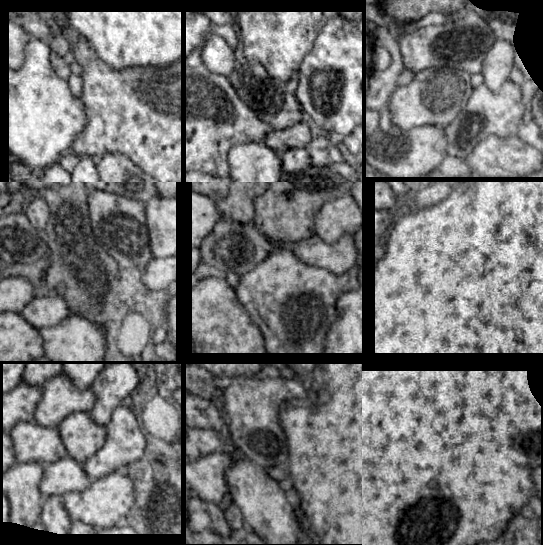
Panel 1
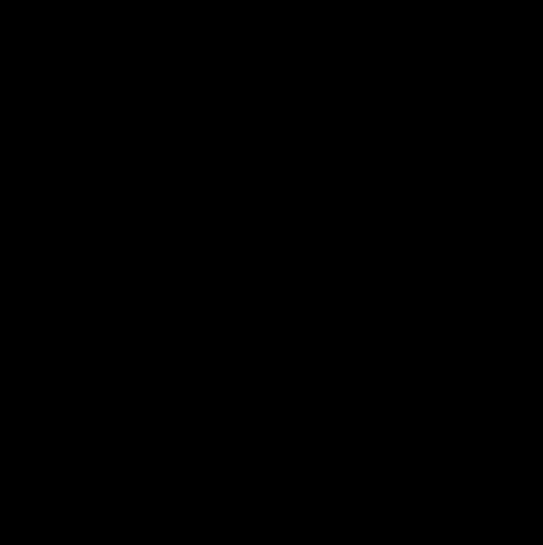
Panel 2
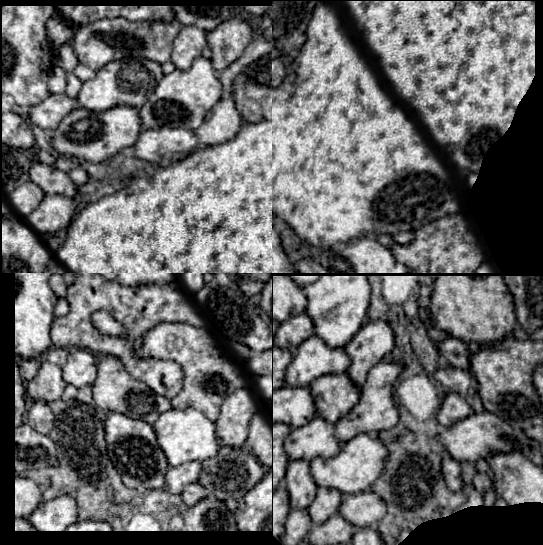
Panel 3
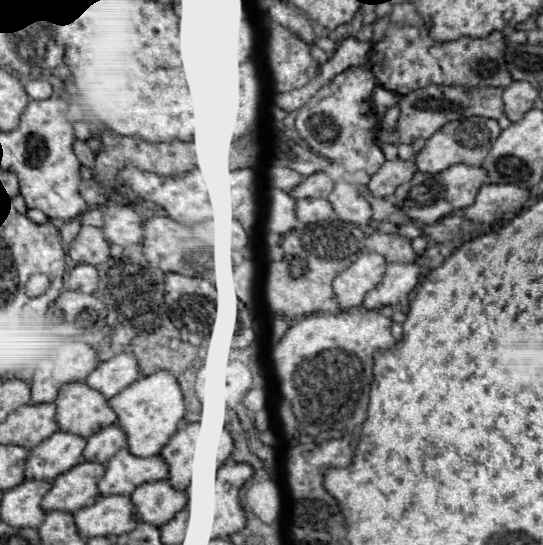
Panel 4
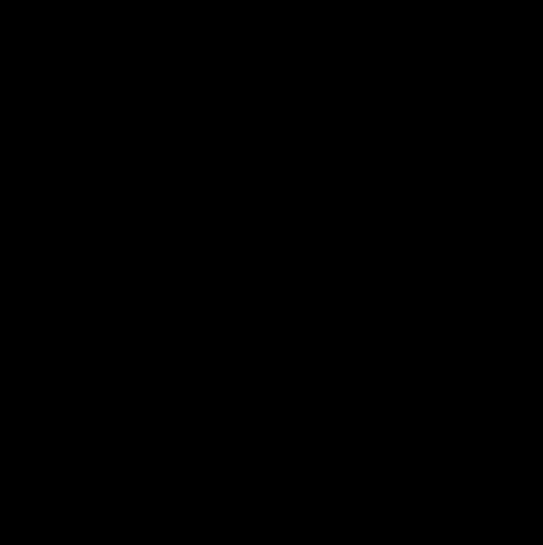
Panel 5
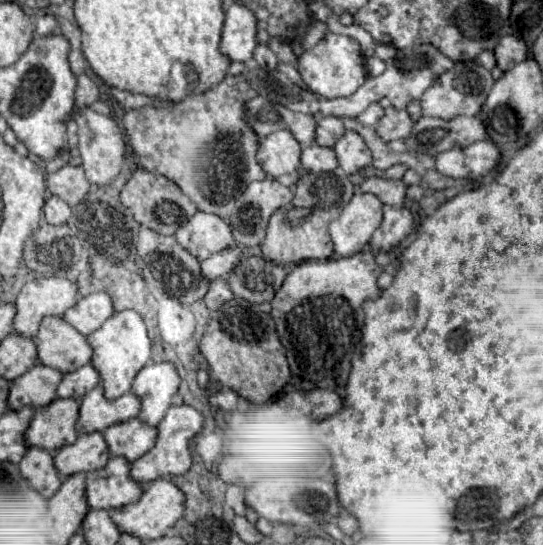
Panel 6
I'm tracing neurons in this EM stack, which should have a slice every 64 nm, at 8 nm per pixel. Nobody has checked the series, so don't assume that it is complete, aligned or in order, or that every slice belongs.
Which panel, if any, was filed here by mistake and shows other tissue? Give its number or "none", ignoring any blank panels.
none

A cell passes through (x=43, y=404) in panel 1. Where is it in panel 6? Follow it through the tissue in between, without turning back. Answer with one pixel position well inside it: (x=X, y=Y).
(x=95, y=413)

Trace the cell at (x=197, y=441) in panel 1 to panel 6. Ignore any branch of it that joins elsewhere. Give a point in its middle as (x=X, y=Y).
(x=236, y=471)

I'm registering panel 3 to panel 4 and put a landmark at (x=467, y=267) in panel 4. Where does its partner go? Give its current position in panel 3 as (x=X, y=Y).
(x=127, y=203)

